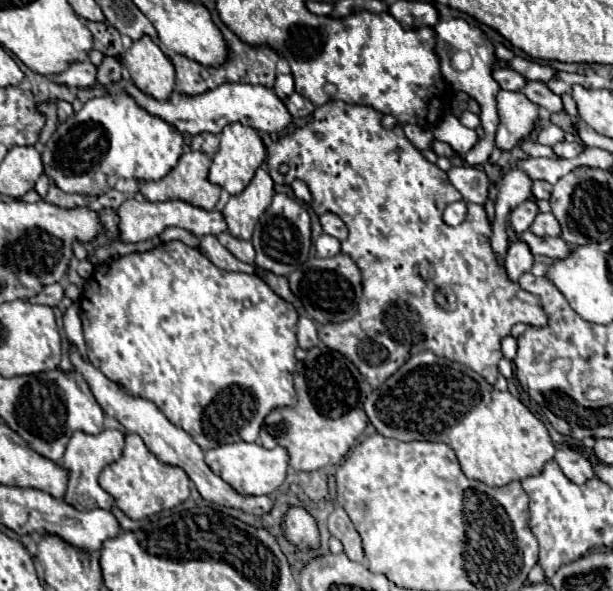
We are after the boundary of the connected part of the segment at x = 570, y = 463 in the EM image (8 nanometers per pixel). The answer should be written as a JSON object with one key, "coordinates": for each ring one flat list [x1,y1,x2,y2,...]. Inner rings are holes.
{"coordinates":[[557,448,555,454,555,462,561,466,563,474,575,482,575,484,585,484,585,480,595,478,595,470,591,466,591,462,577,450,573,448]]}

